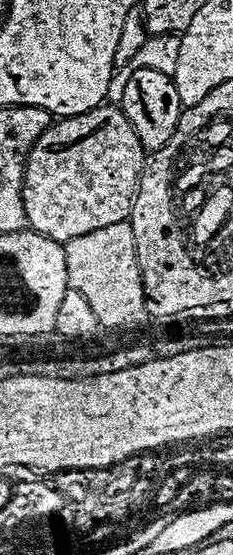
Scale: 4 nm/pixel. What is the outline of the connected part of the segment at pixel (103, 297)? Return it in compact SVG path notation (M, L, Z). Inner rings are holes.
M129 221L96 228L84 236L65 243L69 289L78 290L91 305L99 323L106 326L126 326L144 318L146 299L142 292L142 273L138 267L136 244Z

